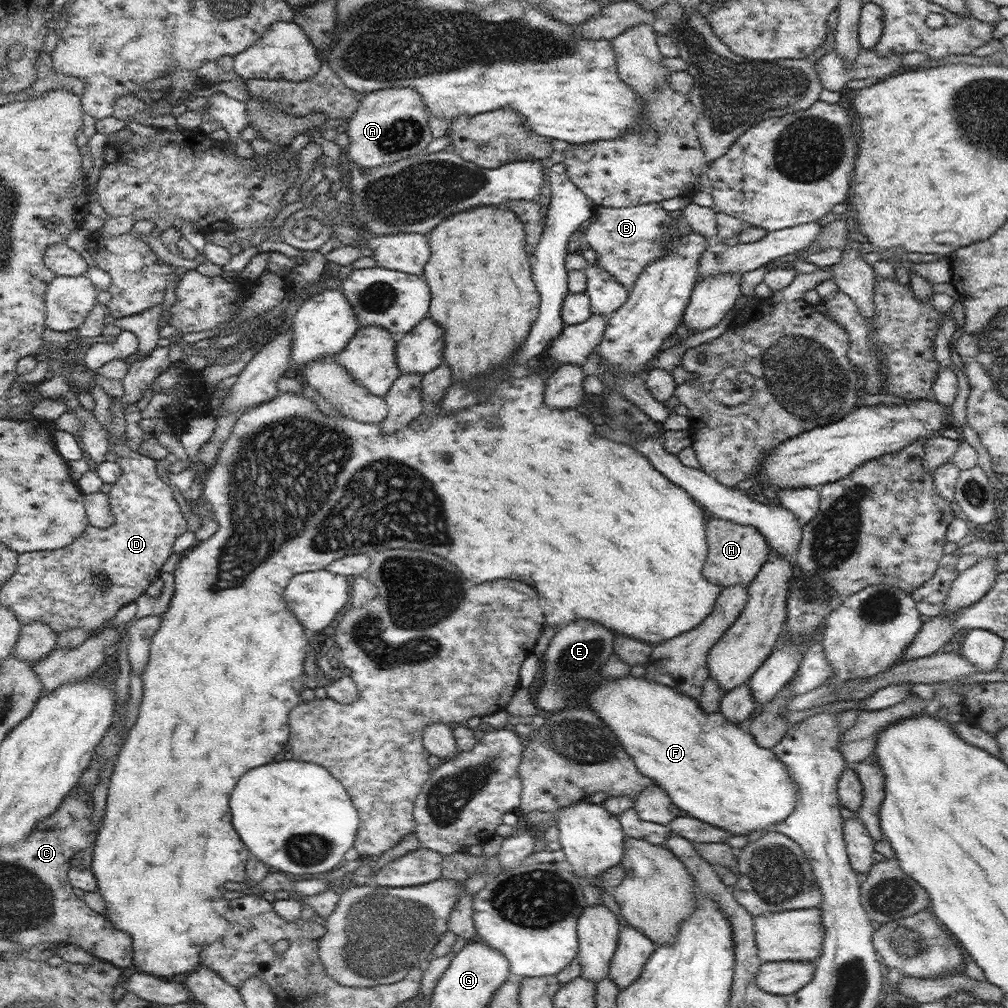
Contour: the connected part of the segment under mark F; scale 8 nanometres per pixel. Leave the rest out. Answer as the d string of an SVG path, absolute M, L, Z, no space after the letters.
M624 676L620 680L606 680L598 689L592 692L587 700L587 705L603 720L617 736L626 752L634 759L637 769L651 778L654 784L664 789L672 799L674 806L685 811L688 816L697 818L698 821L707 822L709 825L719 826L721 829L729 830L734 835L748 835L754 830L772 830L774 825L780 824L792 814L797 797L797 784L791 779L787 766L776 755L773 749L761 747L754 735L747 729L746 725L730 722L722 713L708 714L701 709L697 698L689 697L679 690L670 688L656 681L645 680L644 677Z

